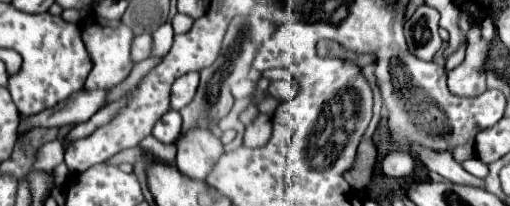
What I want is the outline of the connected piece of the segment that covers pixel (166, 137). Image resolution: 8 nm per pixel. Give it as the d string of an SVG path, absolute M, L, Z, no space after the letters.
M168 111L152 129L152 135L162 143L174 143L182 131L182 117L178 111Z

